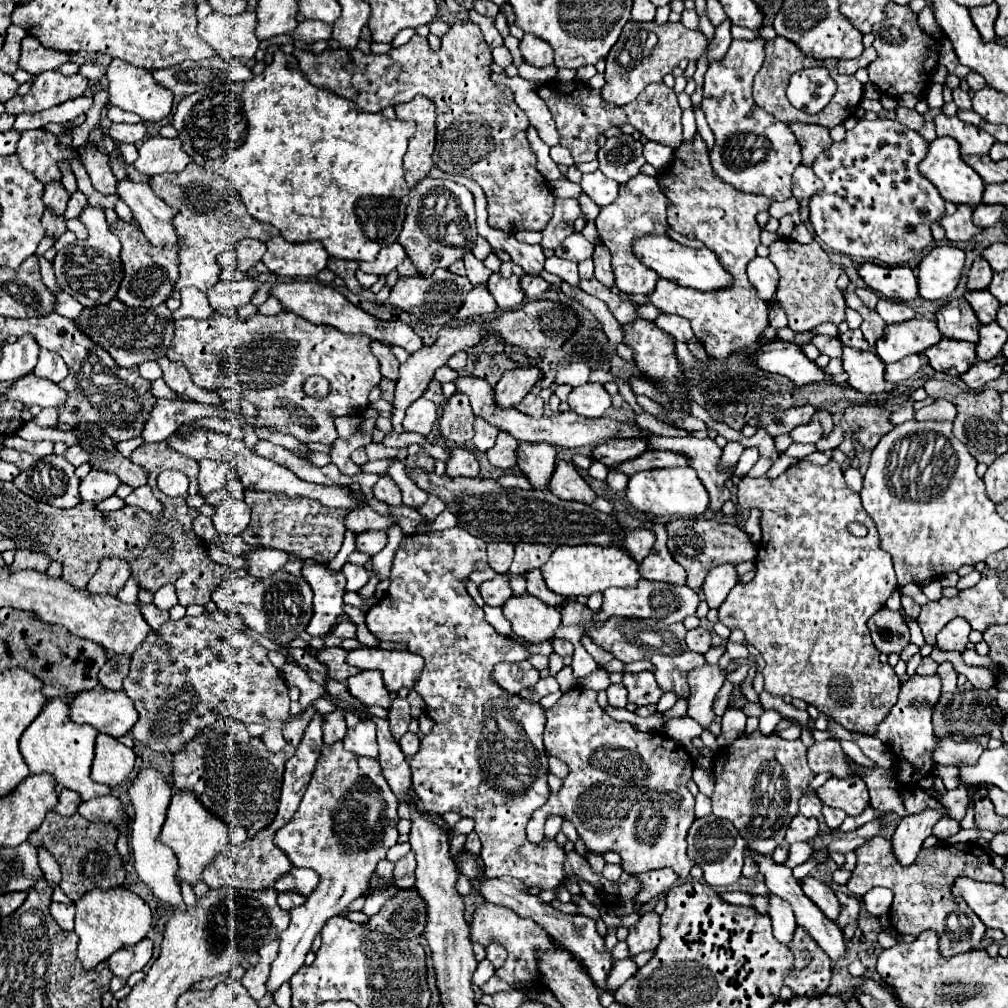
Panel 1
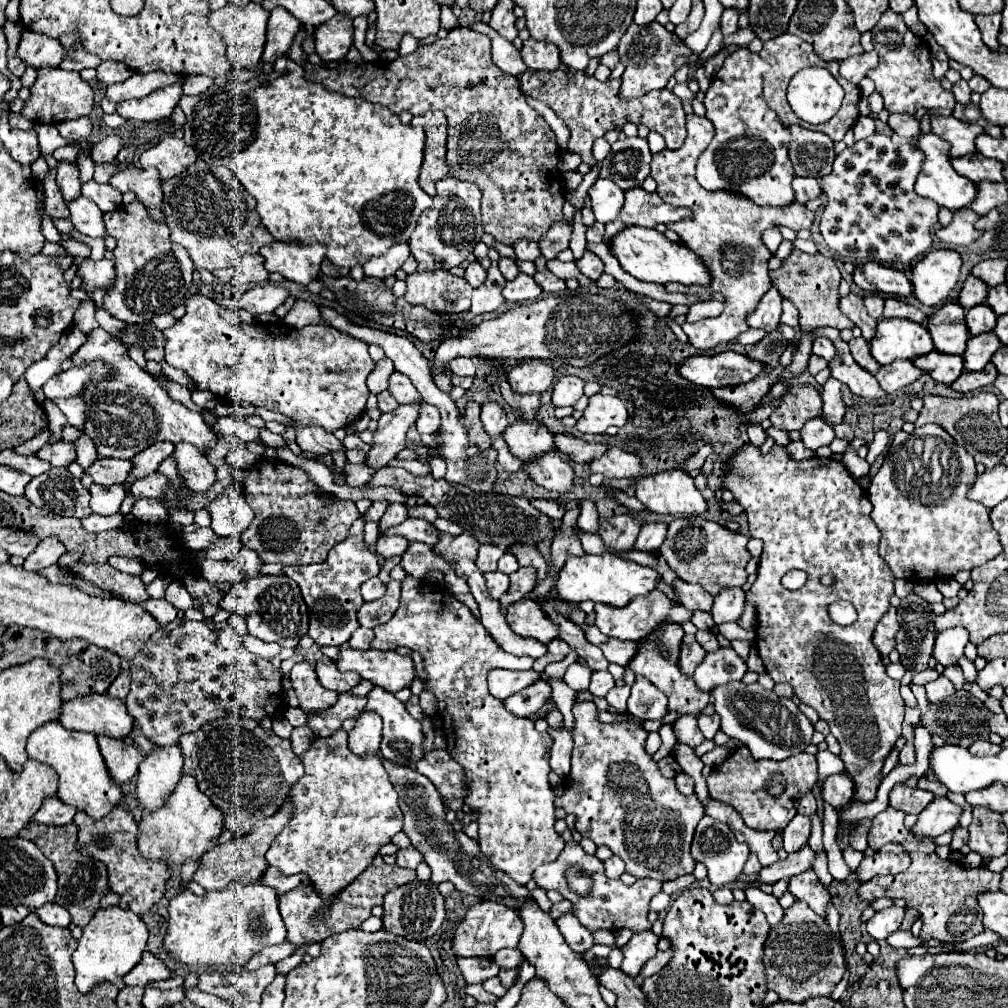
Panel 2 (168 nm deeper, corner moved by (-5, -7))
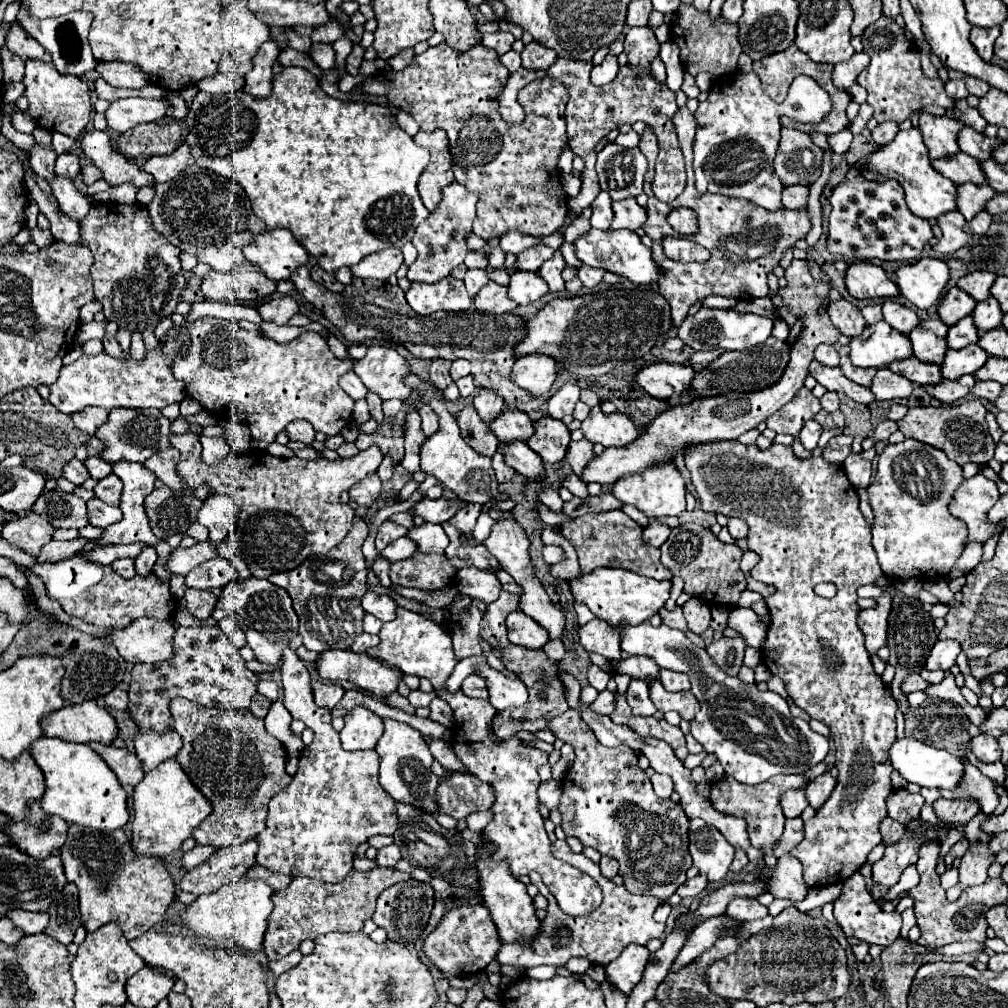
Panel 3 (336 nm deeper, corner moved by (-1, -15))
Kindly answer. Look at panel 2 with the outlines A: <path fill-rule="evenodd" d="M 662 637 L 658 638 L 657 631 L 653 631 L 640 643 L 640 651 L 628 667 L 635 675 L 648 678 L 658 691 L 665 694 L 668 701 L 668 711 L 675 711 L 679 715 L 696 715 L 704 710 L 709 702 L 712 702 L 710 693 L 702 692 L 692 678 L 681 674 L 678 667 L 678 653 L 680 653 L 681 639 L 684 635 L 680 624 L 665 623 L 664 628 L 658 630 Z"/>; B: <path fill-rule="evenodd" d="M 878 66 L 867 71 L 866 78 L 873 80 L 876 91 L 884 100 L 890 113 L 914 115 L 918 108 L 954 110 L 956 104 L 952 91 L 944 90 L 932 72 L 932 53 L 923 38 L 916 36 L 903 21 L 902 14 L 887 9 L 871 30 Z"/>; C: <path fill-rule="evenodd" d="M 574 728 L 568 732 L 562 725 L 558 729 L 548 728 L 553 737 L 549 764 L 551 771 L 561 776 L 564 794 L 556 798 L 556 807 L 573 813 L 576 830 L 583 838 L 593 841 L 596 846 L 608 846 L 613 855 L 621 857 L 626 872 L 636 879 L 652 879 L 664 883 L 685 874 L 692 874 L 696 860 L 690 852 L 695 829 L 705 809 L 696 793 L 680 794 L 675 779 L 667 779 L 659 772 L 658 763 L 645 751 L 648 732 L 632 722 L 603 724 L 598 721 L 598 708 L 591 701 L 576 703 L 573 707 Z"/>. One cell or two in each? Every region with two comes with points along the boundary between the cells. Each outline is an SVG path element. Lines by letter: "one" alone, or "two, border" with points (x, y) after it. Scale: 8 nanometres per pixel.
A: one
B: one
C: two, border (571, 732), (573, 745), (569, 760), (569, 771), (562, 779)

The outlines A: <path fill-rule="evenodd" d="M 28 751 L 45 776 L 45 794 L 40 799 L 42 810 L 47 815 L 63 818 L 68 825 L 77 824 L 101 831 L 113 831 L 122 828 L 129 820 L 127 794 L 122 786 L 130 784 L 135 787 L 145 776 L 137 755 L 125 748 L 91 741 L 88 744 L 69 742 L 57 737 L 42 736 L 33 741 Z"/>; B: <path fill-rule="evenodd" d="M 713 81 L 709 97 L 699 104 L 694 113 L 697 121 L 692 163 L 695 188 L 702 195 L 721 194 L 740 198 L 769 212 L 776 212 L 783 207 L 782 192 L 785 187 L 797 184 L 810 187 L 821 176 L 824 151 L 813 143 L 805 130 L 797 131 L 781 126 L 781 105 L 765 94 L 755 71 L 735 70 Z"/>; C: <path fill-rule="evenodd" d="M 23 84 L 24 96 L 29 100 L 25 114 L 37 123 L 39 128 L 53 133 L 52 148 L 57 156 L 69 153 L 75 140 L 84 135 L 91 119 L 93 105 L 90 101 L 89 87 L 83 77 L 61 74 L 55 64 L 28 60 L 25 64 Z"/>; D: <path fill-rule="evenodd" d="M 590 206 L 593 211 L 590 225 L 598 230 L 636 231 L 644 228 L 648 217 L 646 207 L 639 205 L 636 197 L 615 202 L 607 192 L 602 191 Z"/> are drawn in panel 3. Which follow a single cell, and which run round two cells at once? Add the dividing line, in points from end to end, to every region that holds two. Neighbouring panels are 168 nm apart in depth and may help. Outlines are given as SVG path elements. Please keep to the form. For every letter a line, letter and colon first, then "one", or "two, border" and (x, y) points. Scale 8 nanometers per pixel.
A: two, border (88, 743), (106, 764), (122, 785)
B: two, border (781, 126), (778, 148), (773, 156), (773, 171), (785, 186)
C: two, border (51, 132), (60, 131), (75, 139)
D: two, border (613, 200), (611, 203), (613, 217), (610, 228)

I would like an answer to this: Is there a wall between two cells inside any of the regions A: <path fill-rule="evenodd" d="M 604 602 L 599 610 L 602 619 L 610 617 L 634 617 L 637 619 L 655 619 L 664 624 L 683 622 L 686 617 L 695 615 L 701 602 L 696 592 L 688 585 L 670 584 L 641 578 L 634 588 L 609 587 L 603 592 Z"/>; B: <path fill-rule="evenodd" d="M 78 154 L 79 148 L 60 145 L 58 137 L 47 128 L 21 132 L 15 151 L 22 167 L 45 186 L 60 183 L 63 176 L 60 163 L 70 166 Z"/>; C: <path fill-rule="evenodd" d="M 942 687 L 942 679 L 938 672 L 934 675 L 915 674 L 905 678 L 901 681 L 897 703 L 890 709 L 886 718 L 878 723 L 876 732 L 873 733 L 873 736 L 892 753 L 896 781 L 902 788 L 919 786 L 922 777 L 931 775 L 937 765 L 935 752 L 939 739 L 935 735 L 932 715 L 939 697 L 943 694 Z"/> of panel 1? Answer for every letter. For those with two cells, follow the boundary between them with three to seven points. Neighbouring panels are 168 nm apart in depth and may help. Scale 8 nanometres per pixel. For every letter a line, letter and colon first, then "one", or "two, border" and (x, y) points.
A: one
B: one
C: one

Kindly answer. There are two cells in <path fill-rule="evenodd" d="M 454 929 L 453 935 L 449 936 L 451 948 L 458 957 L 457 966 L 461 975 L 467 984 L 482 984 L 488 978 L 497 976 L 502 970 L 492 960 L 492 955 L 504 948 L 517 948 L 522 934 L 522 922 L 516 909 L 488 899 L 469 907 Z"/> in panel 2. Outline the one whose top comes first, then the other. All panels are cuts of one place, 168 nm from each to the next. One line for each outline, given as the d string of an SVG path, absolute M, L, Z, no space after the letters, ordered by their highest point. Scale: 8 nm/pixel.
M488 899L469 907L454 929L453 935L449 936L455 956L492 958L492 955L499 950L517 948L522 934L522 922L516 909Z
M458 957L457 966L467 984L482 984L488 978L497 976L502 970L492 958Z

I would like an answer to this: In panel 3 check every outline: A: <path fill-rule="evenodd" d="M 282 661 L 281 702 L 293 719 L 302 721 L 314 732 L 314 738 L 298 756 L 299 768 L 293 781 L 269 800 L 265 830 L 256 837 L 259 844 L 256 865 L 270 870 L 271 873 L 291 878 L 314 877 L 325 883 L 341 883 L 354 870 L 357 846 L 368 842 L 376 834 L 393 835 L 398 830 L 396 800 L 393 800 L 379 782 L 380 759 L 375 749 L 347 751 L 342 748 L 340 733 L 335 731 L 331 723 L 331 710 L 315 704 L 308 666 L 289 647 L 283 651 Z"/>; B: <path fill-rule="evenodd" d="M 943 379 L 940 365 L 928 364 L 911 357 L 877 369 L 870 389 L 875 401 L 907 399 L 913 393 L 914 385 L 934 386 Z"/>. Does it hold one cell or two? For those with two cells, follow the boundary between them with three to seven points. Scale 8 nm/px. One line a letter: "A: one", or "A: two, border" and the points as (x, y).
A: one
B: two, border (887, 367), (900, 373), (914, 384)

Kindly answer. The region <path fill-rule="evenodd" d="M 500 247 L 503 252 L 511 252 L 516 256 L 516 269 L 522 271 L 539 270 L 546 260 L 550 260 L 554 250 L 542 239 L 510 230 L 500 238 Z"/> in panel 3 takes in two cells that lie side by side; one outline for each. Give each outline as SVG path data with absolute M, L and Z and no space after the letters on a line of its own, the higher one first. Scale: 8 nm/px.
M510 230L504 236L501 236L500 247L505 253L511 252L511 254L518 255L524 252L526 248L531 248L542 242L544 242L542 239L526 235L523 232Z
M545 241L531 248L526 248L524 252L516 256L517 263L515 270L536 272L546 260L550 260L553 253L553 248L550 248Z

